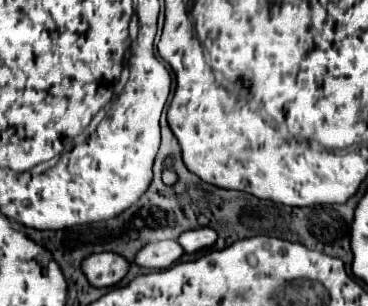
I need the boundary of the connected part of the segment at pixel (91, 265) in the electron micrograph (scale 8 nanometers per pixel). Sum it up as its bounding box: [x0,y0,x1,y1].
[83,252,129,288]

